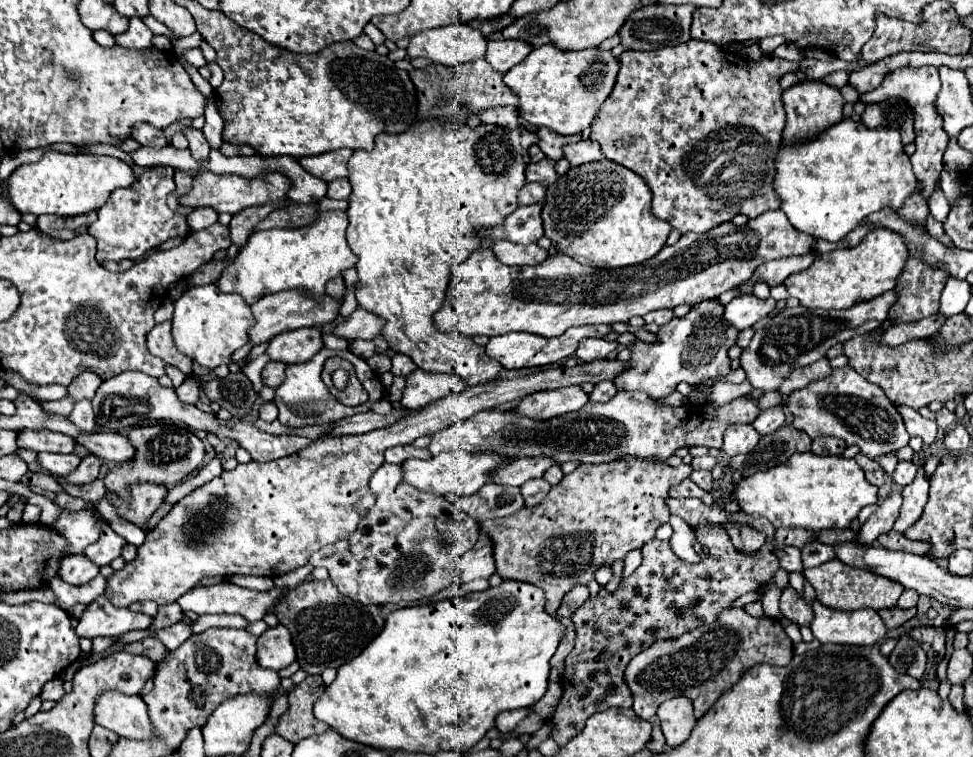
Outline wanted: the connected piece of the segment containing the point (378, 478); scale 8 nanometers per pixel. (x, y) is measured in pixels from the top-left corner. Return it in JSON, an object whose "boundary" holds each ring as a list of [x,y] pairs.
{"boundary":[[[382,465],[370,479],[370,489],[374,495],[380,495],[386,487],[396,487],[402,481],[400,465]]]}

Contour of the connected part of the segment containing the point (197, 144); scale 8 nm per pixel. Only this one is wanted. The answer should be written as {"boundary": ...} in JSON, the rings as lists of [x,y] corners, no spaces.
{"boundary":[[[186,127],[186,137],[190,141],[190,151],[198,161],[204,161],[204,157],[210,153],[210,145],[204,137],[202,131],[194,129],[194,127]]]}

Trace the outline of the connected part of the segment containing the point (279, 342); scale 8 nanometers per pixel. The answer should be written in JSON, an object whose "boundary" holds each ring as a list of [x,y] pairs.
{"boundary":[[[298,329],[290,333],[280,333],[268,343],[266,355],[270,361],[304,363],[312,359],[322,349],[322,333],[320,329]]]}

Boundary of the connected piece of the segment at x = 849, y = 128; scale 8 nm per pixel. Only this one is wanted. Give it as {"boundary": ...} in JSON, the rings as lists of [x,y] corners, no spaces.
{"boundary":[[[842,119],[838,125],[826,129],[826,133],[798,147],[782,145],[776,161],[776,189],[782,197],[782,211],[786,213],[788,221],[794,229],[826,241],[844,239],[852,229],[856,229],[876,211],[898,211],[904,201],[916,193],[918,185],[918,179],[910,167],[910,157],[904,153],[900,133],[896,129],[866,129],[860,121],[852,119]]]}

